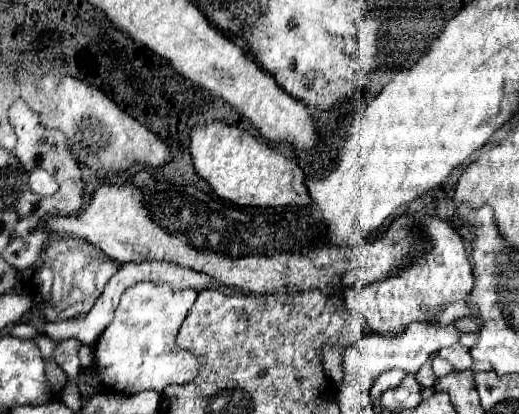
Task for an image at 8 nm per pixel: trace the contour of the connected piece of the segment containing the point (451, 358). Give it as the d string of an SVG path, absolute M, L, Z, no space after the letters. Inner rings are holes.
M453 344L449 348L443 348L443 350L437 352L437 356L447 360L455 368L455 372L463 372L463 370L473 370L475 368L475 362L469 356L469 348L461 346L461 344Z

